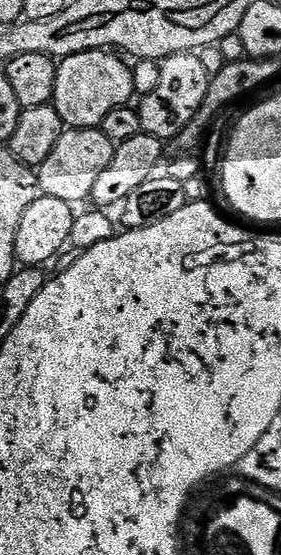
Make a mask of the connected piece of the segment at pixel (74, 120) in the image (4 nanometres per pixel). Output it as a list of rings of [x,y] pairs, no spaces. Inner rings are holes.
[[[107,49],[82,51],[58,60],[53,106],[68,128],[102,128],[105,117],[112,109],[128,106],[136,98],[131,67],[122,61],[118,54]]]

